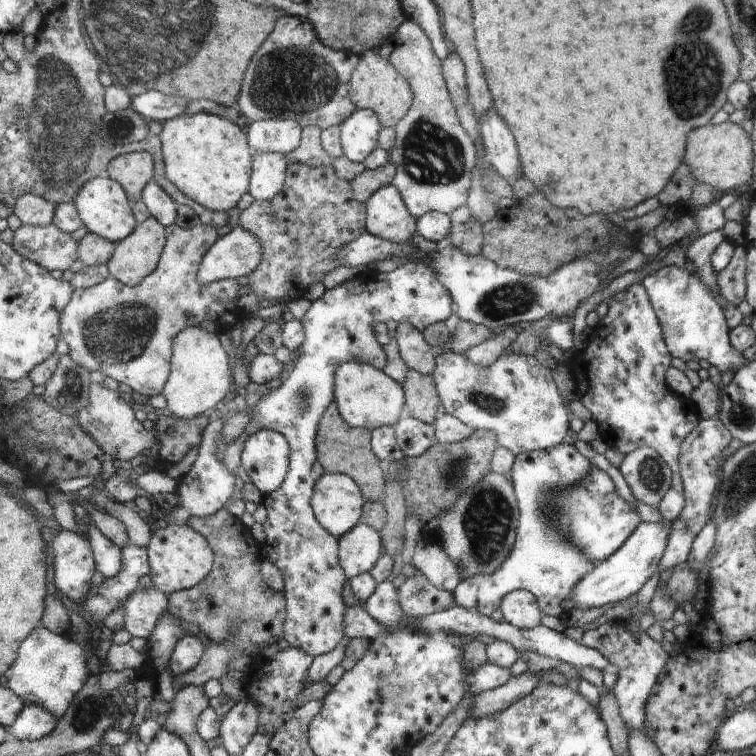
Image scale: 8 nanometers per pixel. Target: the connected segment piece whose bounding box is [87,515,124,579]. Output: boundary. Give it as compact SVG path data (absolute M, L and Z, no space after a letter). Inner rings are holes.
M87 515L87 523L92 548L95 549L97 569L106 579L118 578L118 574L124 572L124 549L110 540L89 515Z

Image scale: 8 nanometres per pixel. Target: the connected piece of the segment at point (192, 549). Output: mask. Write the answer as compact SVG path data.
M169 524L155 532L148 546L151 560L151 576L157 588L163 590L169 597L180 590L192 589L202 584L211 576L215 568L215 550L211 542L200 534L200 531L189 524Z

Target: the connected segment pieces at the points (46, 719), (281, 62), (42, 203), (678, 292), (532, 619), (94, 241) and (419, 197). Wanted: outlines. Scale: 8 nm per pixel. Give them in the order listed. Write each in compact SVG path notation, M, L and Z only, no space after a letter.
M26 705L20 718L11 726L12 734L20 740L38 740L52 734L60 718L40 705Z
M284 14L252 56L252 62L244 76L244 94L240 94L240 102L236 102L237 110L247 122L292 119L298 121L302 128L317 126L320 130L342 125L357 109L348 96L348 89L352 72L360 61L356 53L346 52L344 62L344 52L336 52L336 49L324 46L307 18Z
M21 195L13 203L15 214L24 225L48 226L55 223L58 206L43 195Z
M673 265L665 266L654 274L646 276L641 282L646 288L650 304L659 318L663 328L664 342L668 352L676 358L690 360L707 360L720 372L735 372L744 365L742 350L731 342L731 328L727 322L726 312L714 300L703 279L694 272L690 274L685 268Z
M524 589L508 593L499 608L506 622L524 630L540 626L540 619L544 615L535 595Z
M88 232L86 238L79 242L80 261L84 266L100 266L109 264L115 257L118 244L95 232Z
M408 19L399 26L388 49L388 60L411 85L415 102L407 116L395 126L396 142L389 152L389 162L397 167L392 185L399 189L408 210L416 218L431 211L454 213L466 204L474 181L474 144L472 137L454 112L455 104L446 92L440 70L440 58L419 23Z

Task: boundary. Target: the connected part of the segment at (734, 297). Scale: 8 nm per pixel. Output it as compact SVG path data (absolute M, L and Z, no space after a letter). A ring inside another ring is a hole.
M735 245L732 260L716 275L718 288L727 300L727 304L738 307L738 304L744 300L744 294L747 294L744 270L746 270L746 250L740 245Z

